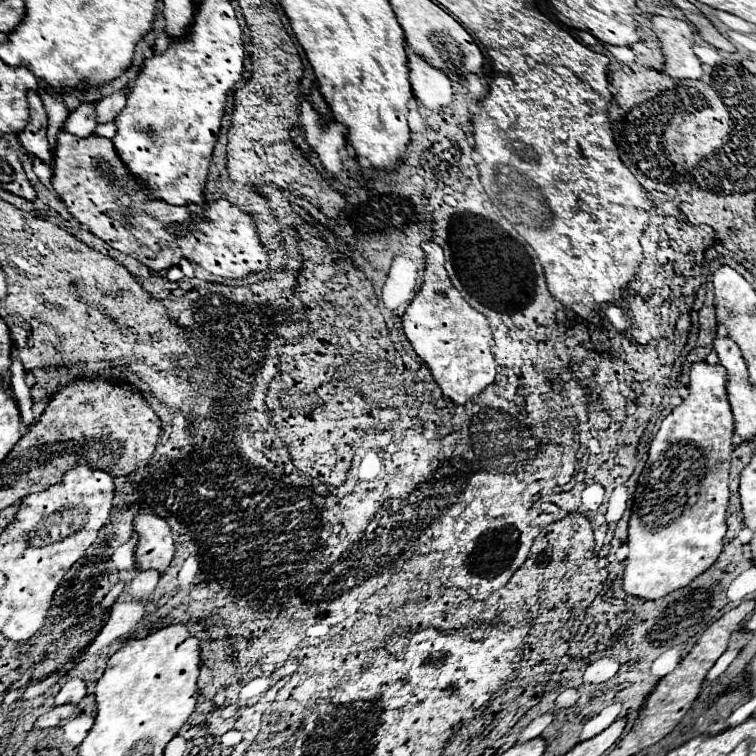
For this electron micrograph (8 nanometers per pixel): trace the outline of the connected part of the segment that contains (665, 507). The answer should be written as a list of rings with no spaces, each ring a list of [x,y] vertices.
[[[693,362],[691,364],[691,372],[689,372],[689,396],[683,400],[683,404],[679,404],[677,408],[671,410],[671,414],[667,414],[649,446],[649,458],[645,464],[645,470],[639,476],[637,482],[637,490],[635,490],[635,498],[633,498],[633,508],[631,508],[631,520],[629,520],[629,556],[625,560],[625,572],[623,572],[623,590],[631,596],[639,596],[645,600],[657,600],[663,598],[665,594],[687,586],[695,576],[699,576],[701,572],[705,572],[721,554],[723,548],[723,536],[727,532],[727,524],[725,524],[725,510],[727,510],[727,500],[729,500],[729,464],[731,464],[731,452],[733,452],[733,414],[731,414],[731,406],[727,402],[727,390],[725,390],[725,368],[721,364],[707,364],[707,362]]]

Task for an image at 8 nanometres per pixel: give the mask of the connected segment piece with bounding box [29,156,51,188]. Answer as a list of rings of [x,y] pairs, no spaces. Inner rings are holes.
[[[29,156],[29,158],[31,158],[31,162],[33,162],[33,172],[37,174],[39,182],[41,182],[43,186],[51,188],[51,166],[49,166],[47,162],[39,160],[37,156]]]

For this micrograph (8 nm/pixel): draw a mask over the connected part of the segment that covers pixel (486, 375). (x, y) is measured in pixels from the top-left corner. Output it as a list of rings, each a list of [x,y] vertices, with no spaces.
[[[429,242],[425,246],[425,276],[423,286],[401,316],[405,336],[409,338],[417,356],[429,366],[435,382],[443,394],[455,404],[473,400],[485,386],[489,386],[497,374],[493,360],[493,334],[485,314],[471,308],[463,296],[451,284],[445,268],[445,256],[439,244]]]

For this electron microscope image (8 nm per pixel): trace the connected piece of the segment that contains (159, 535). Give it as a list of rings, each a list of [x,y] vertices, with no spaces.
[[[139,512],[133,518],[133,528],[137,534],[135,562],[139,564],[139,570],[165,572],[175,554],[169,524],[161,516]]]

